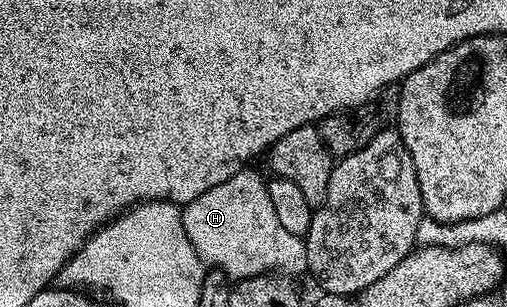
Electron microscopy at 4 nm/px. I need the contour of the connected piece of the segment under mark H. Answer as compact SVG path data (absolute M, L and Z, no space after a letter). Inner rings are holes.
M247 167L232 175L232 179L212 187L212 191L204 191L200 199L192 199L187 205L181 206L184 231L188 231L188 239L192 247L196 247L196 255L200 255L203 266L224 271L231 282L237 283L267 271L277 271L283 275L307 272L306 242L290 234L279 222L272 208L272 199L268 199L266 182L267 178L261 177L254 167Z

